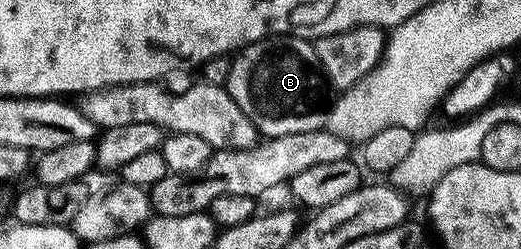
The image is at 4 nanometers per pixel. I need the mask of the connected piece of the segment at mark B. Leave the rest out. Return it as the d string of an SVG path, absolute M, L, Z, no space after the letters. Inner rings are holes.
M269 37L240 48L232 59L226 89L264 137L277 139L290 133L310 133L321 130L328 121L329 88L315 46L306 39Z

